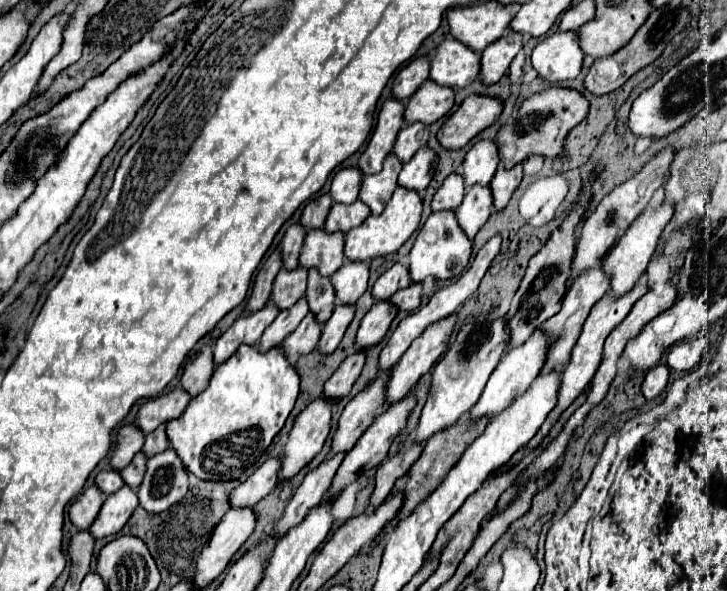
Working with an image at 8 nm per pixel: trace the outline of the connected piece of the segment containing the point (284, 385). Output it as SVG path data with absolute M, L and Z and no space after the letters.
M240 346L230 360L214 370L206 390L190 400L190 406L182 412L182 416L166 424L170 448L178 454L186 472L194 474L198 480L238 480L266 452L272 438L284 428L286 418L298 398L298 384L298 374L294 374L294 366L288 364L280 348L260 354L256 346Z

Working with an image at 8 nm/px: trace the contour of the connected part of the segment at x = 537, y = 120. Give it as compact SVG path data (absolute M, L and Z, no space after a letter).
M552 86L552 88L546 88L546 90L526 98L522 102L518 114L514 116L516 124L504 124L494 138L502 166L512 168L534 154L546 156L546 158L564 156L564 140L566 140L568 132L576 124L580 124L586 118L586 114L588 114L588 100L570 88Z

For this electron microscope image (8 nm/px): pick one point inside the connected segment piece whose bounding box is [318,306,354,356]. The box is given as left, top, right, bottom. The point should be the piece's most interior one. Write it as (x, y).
(332, 332)

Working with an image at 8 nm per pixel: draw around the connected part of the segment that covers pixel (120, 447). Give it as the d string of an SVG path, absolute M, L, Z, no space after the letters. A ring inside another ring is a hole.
M122 426L118 432L116 432L116 440L114 440L114 454L112 454L112 460L110 460L110 468L114 470L122 470L124 466L128 466L134 458L134 454L138 454L142 448L142 442L144 442L144 434L134 426Z

